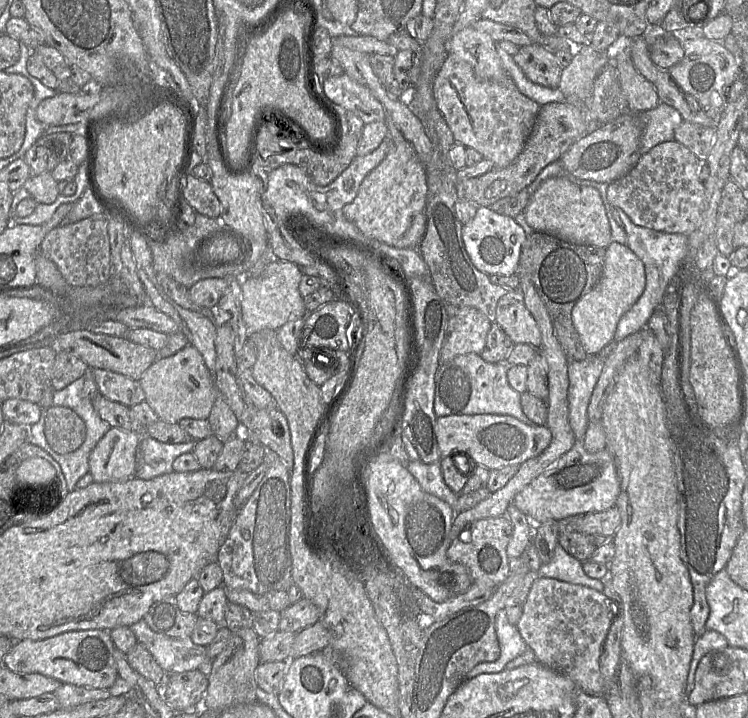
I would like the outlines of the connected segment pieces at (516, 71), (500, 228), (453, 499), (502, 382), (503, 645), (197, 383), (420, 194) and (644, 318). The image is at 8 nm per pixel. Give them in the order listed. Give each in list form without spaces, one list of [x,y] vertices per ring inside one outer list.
[[[495,41],[495,48],[504,68],[508,73],[508,76],[513,79],[517,88],[522,94],[534,100],[540,106],[552,102],[565,101],[562,92],[558,88],[544,87],[529,80],[516,64],[513,56],[511,56],[503,48],[501,48],[499,42],[497,41]]]
[[[478,207],[475,217],[463,225],[462,239],[473,265],[487,275],[511,276],[517,273],[521,248],[527,235],[514,218],[489,207]]]
[[[410,460],[407,469],[425,492],[443,500],[457,513],[459,494],[454,493],[444,482],[439,462],[425,464]]]
[[[479,354],[458,355],[438,366],[435,374],[434,412],[436,417],[448,415],[497,414],[509,415],[521,422],[534,423],[524,414],[521,394],[507,380],[507,365],[504,362],[489,363]]]
[[[505,609],[495,616],[495,632],[500,648],[499,658],[494,662],[481,662],[467,674],[467,679],[481,673],[498,673],[506,669],[509,661],[522,655],[527,650],[527,644],[522,639],[516,626],[509,623]]]
[[[188,344],[172,356],[157,359],[139,379],[145,401],[159,420],[178,423],[182,418],[207,419],[217,397],[213,375],[198,350]]]
[[[392,145],[381,163],[363,179],[356,197],[344,205],[342,212],[365,236],[396,248],[418,249],[426,232],[426,168],[409,146]]]
[[[614,206],[627,234],[627,246],[642,260],[645,267],[646,285],[637,302],[621,317],[618,322],[613,342],[619,342],[628,335],[646,328],[648,320],[658,308],[661,308],[669,285],[675,281],[680,263],[687,256],[687,235],[667,233],[641,227],[632,222],[630,217],[620,208]]]

